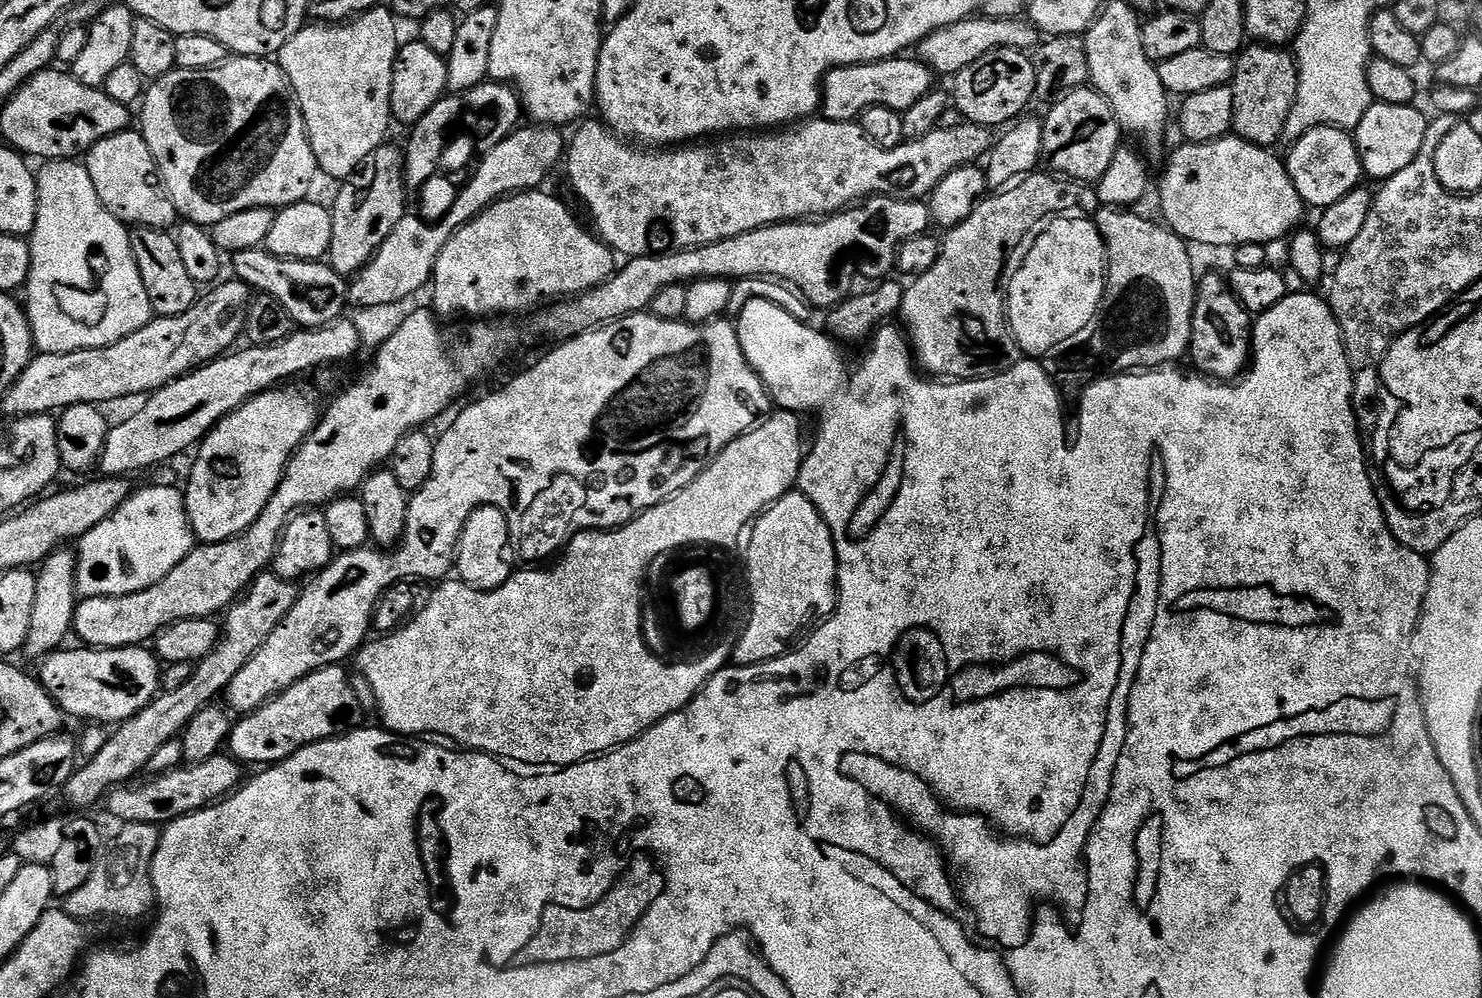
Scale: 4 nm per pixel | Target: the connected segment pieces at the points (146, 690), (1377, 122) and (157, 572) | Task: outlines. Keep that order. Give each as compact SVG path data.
M136 645L114 649L90 649L80 646L77 647L78 650L66 649L59 649L43 657L39 665L40 672L38 671L40 683L51 694L52 700L56 701L65 715L70 714L84 720L83 722L114 726L124 723L140 712L159 693L162 675L160 662L151 649L146 650L147 647Z
M1373 102L1354 129L1356 150L1360 155L1360 165L1364 167L1364 176L1375 182L1383 182L1406 170L1406 166L1418 158L1429 127L1429 117L1424 117L1412 104L1394 106Z
M156 484L153 488L144 488L141 492L133 491L127 500L114 510L110 518L98 522L94 530L90 530L78 541L76 554L76 591L81 597L89 596L125 596L146 590L154 586L182 558L186 558L198 541L188 523L188 511L184 505L184 492L181 489L167 488L164 484Z

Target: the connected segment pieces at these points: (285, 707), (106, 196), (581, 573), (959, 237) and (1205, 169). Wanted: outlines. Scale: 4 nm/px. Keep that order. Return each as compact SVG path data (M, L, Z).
M333 666L311 672L309 676L294 682L294 686L266 701L262 707L241 715L233 723L232 734L226 741L232 759L244 766L280 764L308 744L329 740L357 727L361 723L360 700L342 669Z
M125 130L98 142L86 153L86 163L90 178L94 181L94 190L98 190L98 198L102 198L102 206L106 206L106 210L110 210L110 214L114 214L114 218L118 218L123 224L168 230L173 227L172 223L177 223L178 213L174 202L168 197L161 181L154 154L150 154L150 146L146 146L139 131Z
M779 410L773 411L767 418L761 419L752 431L745 432L736 440L732 440L701 475L675 496L671 496L653 508L647 508L639 516L635 516L629 524L623 524L621 528L585 530L576 533L575 538L566 545L562 555L555 561L557 564L553 568L548 568L545 572L517 571L509 577L504 585L492 591L480 591L456 578L433 587L436 589L433 590L428 605L421 612L419 609L407 623L397 628L396 631L387 633L383 638L376 638L380 640L374 641L373 644L365 643L355 657L356 664L360 667L360 672L364 675L369 690L372 691L372 700L376 703L377 710L380 711L381 721L379 720L379 723L387 731L395 732L397 736L443 738L461 749L485 752L488 756L495 756L501 761L511 762L513 765L548 764L544 766L552 770L580 764L593 756L611 752L613 748L620 748L622 745L638 739L643 732L650 730L670 714L682 711L703 690L708 679L725 667L730 660L730 648L727 643L714 646L705 656L696 656L687 662L671 662L672 664L659 660L661 657L651 651L644 640L644 627L641 624L642 609L640 610L640 592L642 596L650 569L665 554L676 554L693 546L707 546L717 550L734 547L739 542L740 535L742 535L742 540L746 529L761 512L766 511L774 502L778 502L778 498L782 498L787 492L791 492L797 487L801 463L799 418L787 416L786 413L779 412Z
M1037 170L995 194L985 195L966 222L947 229L945 236L948 237L943 237L938 262L934 262L926 274L915 277L904 289L898 316L904 319L902 328L919 367L929 377L951 378L953 381L979 380L981 376L997 376L1013 368L1022 359L1022 353L1008 330L1006 296L1002 291L1002 281L1009 267L1008 259L1012 252L1022 254L1034 246L1038 230L1053 218L1073 214L1092 218L1101 207L1095 187L1079 180L1054 176L1044 170Z
M1235 134L1205 144L1184 142L1181 145L1169 158L1160 176L1160 208L1164 211L1162 220L1181 240L1188 244L1205 243L1234 249L1239 244L1272 246L1275 240L1283 241L1301 227L1300 219L1306 213L1306 205L1298 190L1294 190L1287 163L1281 157L1279 160L1275 151L1241 140Z

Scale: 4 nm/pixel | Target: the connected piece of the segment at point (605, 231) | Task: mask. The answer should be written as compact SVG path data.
M812 118L763 134L732 134L715 142L680 146L675 150L645 150L622 142L599 119L587 120L575 129L577 132L572 140L570 136L566 148L568 180L577 198L588 207L599 239L624 258L701 248L771 224L831 216L869 196L923 201L946 174L983 161L994 143L993 133L984 125L965 122L954 126L954 130L939 127L926 134L926 138L905 140L894 150L882 150L862 134L859 123Z

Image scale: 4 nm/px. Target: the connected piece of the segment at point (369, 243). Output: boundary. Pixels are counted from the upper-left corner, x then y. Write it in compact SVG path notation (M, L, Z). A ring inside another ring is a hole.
M385 142L343 181L336 201L330 204L332 241L327 259L332 268L345 278L351 278L372 261L376 251L390 238L394 226L406 215L404 209L404 153L391 142Z

